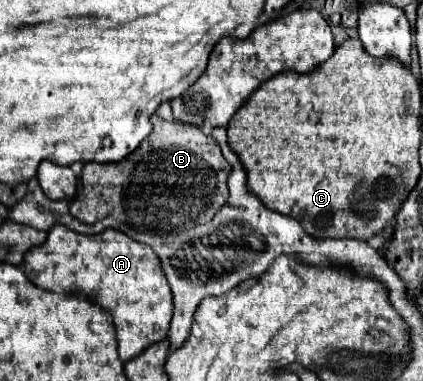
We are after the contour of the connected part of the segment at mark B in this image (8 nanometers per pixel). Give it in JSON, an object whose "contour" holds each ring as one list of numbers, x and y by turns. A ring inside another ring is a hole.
{"contour":[[156,114,150,118,154,130,122,162,84,164,82,190,70,204,70,214,80,222,94,224,112,216,144,234,180,234,198,224,208,224,228,198,230,164,222,158,218,142,198,126,178,120,166,122]]}

